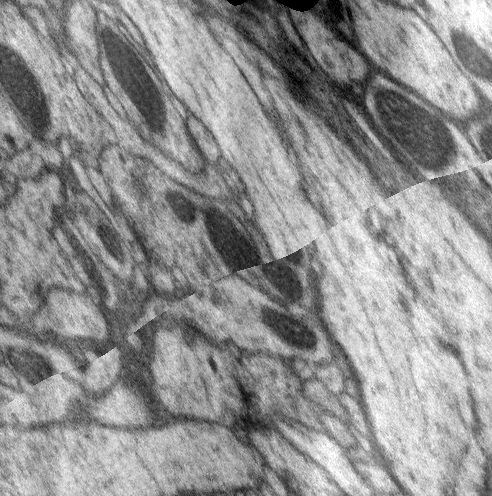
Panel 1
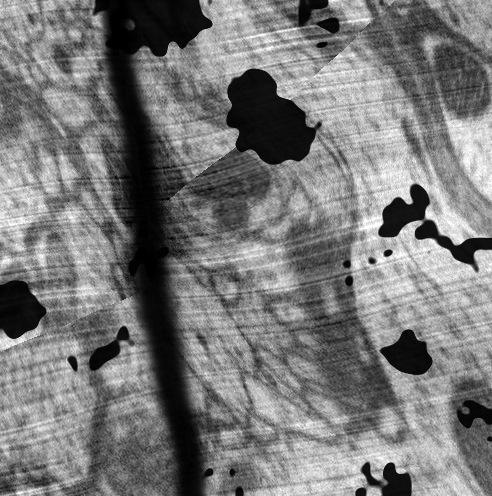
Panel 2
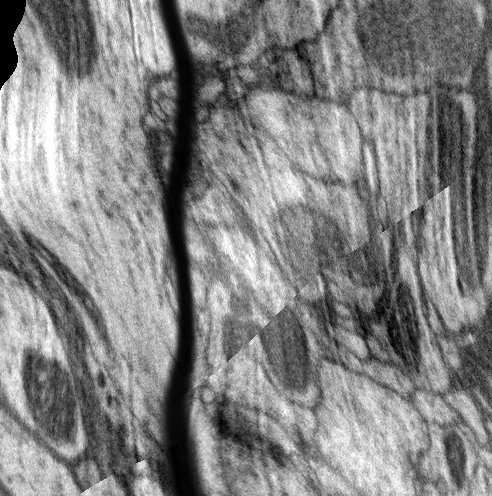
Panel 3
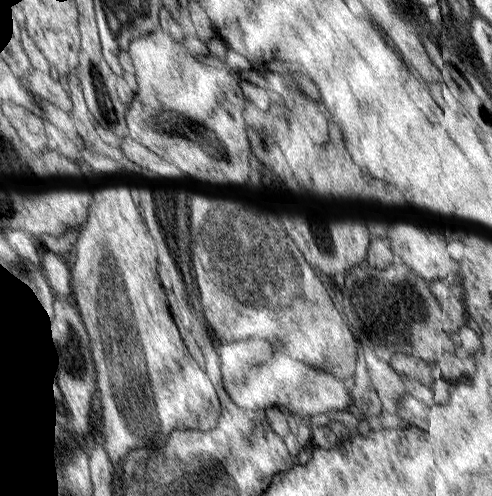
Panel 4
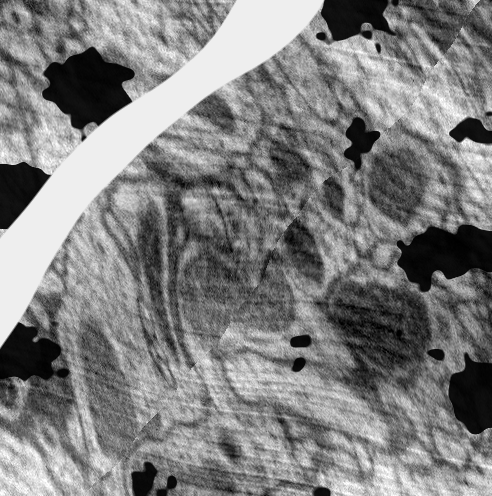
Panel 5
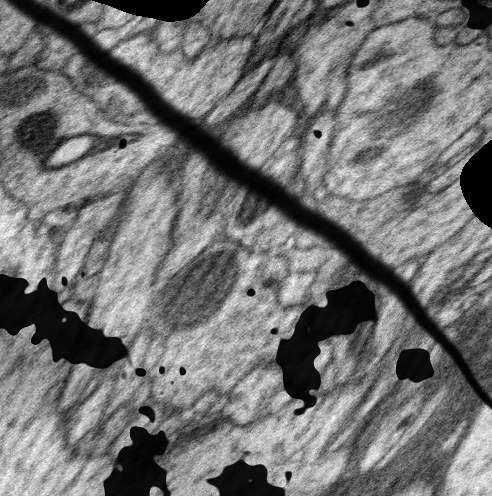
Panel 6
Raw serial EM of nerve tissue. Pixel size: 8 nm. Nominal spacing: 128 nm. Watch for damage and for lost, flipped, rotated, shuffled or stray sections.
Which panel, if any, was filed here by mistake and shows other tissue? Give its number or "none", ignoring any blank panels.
none

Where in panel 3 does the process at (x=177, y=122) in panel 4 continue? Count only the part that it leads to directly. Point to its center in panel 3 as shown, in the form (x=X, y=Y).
(x=370, y=431)

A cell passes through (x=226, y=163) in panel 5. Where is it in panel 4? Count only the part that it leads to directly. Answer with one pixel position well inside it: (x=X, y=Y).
(x=149, y=159)

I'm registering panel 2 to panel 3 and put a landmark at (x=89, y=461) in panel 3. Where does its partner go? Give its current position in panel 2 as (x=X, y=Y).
(x=425, y=29)

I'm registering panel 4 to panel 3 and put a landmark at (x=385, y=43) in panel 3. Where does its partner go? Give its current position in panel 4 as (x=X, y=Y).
(x=220, y=485)

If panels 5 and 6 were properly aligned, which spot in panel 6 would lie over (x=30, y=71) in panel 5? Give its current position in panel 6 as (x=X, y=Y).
(x=370, y=13)

